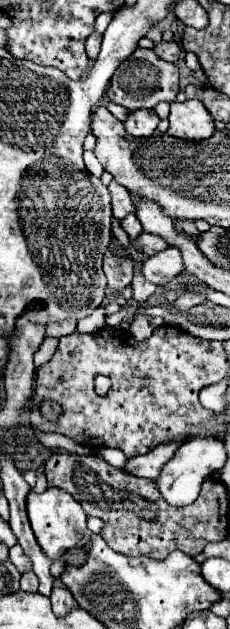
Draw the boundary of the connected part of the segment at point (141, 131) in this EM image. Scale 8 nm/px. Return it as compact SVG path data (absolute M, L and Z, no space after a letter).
M136 109L128 113L126 119L126 131L134 137L150 137L158 125L158 115L154 113L154 109Z

